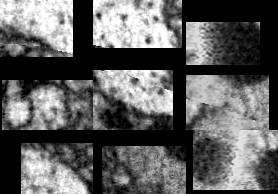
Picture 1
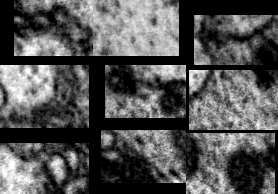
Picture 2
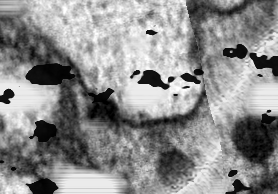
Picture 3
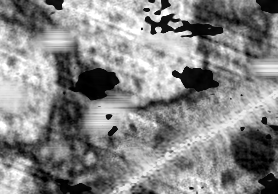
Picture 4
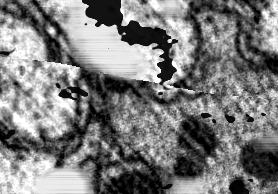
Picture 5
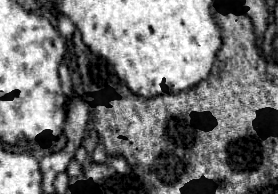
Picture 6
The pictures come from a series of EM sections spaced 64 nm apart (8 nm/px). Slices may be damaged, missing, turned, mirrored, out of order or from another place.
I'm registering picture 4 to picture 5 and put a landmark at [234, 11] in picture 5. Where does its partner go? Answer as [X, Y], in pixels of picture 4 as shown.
[243, 18]

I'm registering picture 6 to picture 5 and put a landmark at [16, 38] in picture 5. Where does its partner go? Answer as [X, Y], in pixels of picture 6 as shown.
[33, 39]

